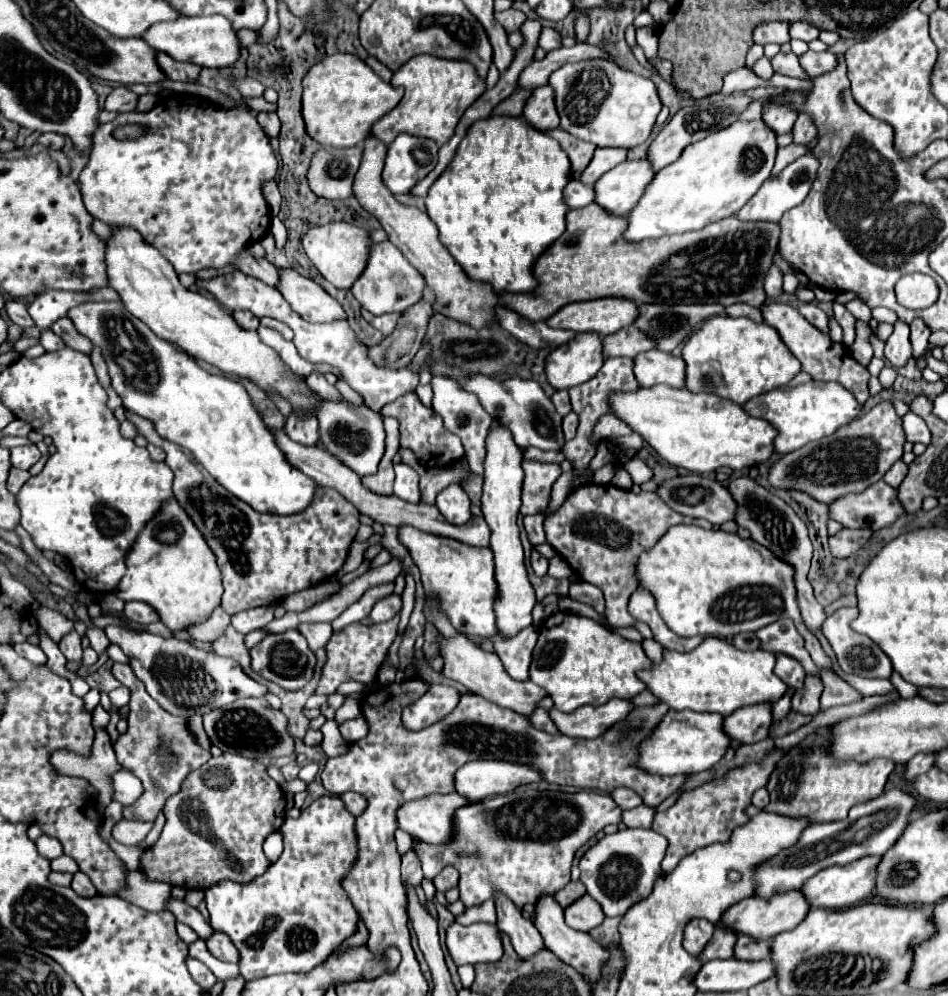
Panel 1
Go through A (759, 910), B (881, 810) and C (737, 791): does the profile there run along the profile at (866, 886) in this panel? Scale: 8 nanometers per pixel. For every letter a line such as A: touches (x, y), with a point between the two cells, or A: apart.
A: touches (806, 897)
B: touches (839, 864)
C: apart

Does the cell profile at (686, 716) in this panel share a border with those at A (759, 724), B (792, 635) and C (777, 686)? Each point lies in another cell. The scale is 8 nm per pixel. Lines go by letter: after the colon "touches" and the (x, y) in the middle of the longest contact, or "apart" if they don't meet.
A: touches (724, 729)
B: apart
C: touches (683, 709)

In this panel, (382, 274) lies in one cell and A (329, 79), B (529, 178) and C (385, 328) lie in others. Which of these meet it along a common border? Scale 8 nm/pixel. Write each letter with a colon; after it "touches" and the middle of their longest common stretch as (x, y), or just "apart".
A: apart
B: apart
C: touches (379, 315)

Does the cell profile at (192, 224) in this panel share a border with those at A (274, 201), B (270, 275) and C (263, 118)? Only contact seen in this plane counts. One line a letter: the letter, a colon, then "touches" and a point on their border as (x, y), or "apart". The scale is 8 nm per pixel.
A: touches (264, 195)
B: touches (238, 254)
C: touches (262, 128)

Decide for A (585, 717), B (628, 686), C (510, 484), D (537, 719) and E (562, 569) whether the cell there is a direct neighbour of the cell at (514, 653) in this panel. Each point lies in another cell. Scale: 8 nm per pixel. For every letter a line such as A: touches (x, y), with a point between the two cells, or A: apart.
A: apart
B: touches (532, 652)
C: touches (513, 635)
D: apart
E: apart

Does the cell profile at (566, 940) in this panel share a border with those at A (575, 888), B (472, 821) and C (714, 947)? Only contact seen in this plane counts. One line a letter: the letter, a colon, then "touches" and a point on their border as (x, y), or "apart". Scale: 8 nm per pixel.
A: touches (558, 902)
B: touches (542, 892)
C: apart

